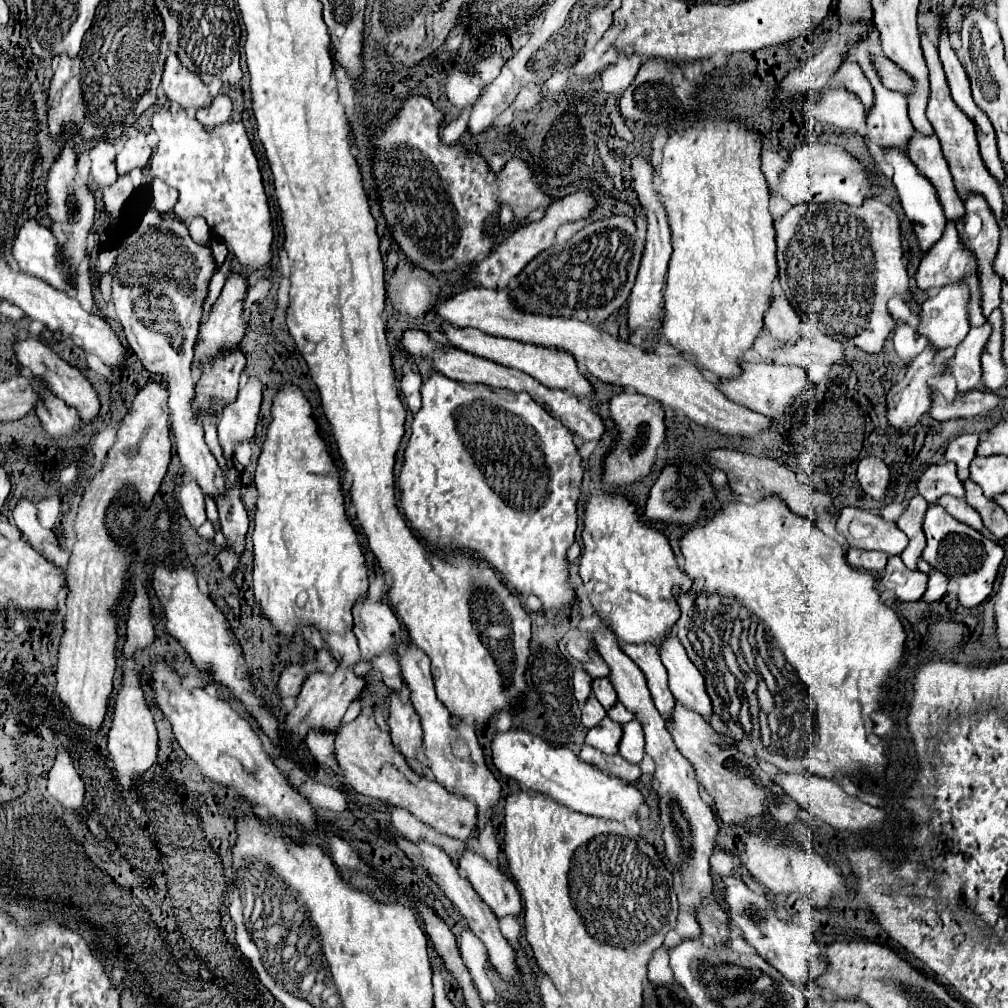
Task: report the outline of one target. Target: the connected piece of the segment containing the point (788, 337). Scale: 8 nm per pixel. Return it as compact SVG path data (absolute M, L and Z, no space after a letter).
M774 292L772 306L766 312L764 324L784 344L794 344L802 332L800 330L800 318L796 316L794 308L790 306L790 302L780 292Z

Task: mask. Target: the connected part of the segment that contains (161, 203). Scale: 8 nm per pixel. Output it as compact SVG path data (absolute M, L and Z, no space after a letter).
M160 178L152 180L152 196L154 196L154 206L158 212L168 214L172 212L176 200L178 200L178 192L174 188L170 188L168 184L164 184Z

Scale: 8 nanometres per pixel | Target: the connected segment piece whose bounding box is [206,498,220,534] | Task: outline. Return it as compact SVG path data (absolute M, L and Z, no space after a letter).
M206 498L206 512L208 512L208 520L214 526L214 532L218 534L220 530L220 520L218 520L218 510L216 510L216 502L212 498Z

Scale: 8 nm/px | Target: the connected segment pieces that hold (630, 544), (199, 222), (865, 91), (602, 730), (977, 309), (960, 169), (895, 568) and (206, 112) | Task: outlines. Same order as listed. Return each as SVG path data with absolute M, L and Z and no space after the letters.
M604 490L600 494L592 494L586 504L582 540L584 548L580 556L580 576L584 590L596 610L600 610L602 602L610 602L612 610L604 618L618 636L622 650L644 672L660 716L670 722L676 698L668 688L666 668L656 646L662 644L680 618L680 606L674 590L690 590L692 580L678 570L676 556L666 536L640 520L636 506L628 498L608 494Z
M196 216L192 220L188 220L188 230L190 230L190 236L194 242L200 242L200 244L210 244L210 228L206 224L206 220L202 216Z
M850 58L842 60L842 64L838 66L838 70L832 74L830 86L832 84L844 86L846 90L854 92L862 100L862 104L866 106L866 110L872 106L872 100L874 100L872 86L870 86L868 78L864 76L864 72L860 70L860 66L854 60L850 60Z
M606 716L598 726L588 730L586 744L604 754L616 754L620 738L622 738L622 726Z
M972 296L972 298L974 298L974 302L970 304L970 324L972 326L982 326L986 322L986 316L982 314L982 306L976 300L976 296Z
M922 34L922 50L924 50L926 66L928 66L928 70L930 70L930 100L928 100L928 110L926 110L926 114L928 114L928 120L930 120L932 126L934 126L934 132L936 132L940 144L942 144L942 152L944 152L946 160L948 160L948 164L950 164L950 172L952 172L952 176L954 176L956 190L958 190L960 198L966 198L968 194L980 194L980 196L984 196L986 202L988 202L988 206L992 208L994 216L996 216L998 222L1000 222L1000 218L1002 218L1002 206L1004 206L1002 194L1000 194L1000 184L998 184L998 180L996 180L992 174L988 174L988 168L984 166L984 160L982 160L980 150L978 150L978 144L976 144L976 132L974 132L974 128L972 128L972 122L960 112L960 108L956 108L956 104L954 104L954 100L952 100L952 96L950 96L950 90L948 90L948 84L946 84L946 76L944 76L944 70L942 70L942 62L940 62L940 56L938 56L938 48L936 48L934 42L930 42L930 40L926 38L926 34Z
M898 556L888 558L888 566L882 578L882 584L892 589L900 600L906 600L906 602L920 600L926 590L926 582L928 582L926 574L918 570L914 572L908 570Z
M218 94L208 108L200 108L196 112L196 120L206 128L216 128L216 126L228 122L230 114L232 114L230 98L224 94Z

